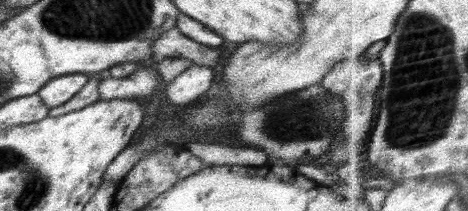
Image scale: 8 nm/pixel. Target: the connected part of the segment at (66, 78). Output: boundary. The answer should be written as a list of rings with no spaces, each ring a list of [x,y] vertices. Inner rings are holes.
[[[81,73],[53,77],[47,84],[39,88],[36,95],[49,109],[57,108],[74,97],[88,81],[89,75]]]

